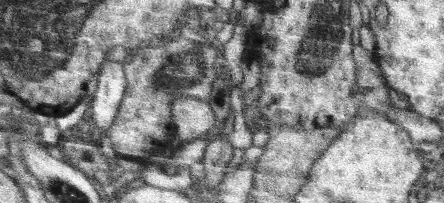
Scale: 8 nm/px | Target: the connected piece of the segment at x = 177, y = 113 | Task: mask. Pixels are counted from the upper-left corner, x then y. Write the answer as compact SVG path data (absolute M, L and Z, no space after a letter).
M175 98L172 102L171 117L176 128L175 133L180 139L180 142L188 141L200 137L210 129L217 131L222 122L217 121L209 103L198 98Z

